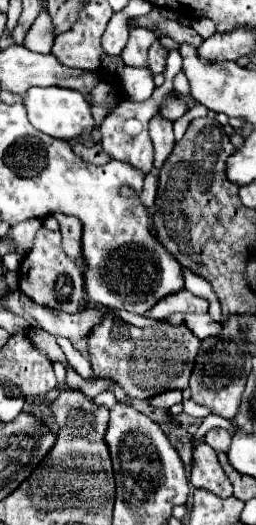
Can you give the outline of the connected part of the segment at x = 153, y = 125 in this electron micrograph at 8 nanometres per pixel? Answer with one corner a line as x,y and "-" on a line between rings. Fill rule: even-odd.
155,115
149,123
149,133
151,133
153,147
155,147
155,169
159,171
161,165
165,163
165,159
171,155
171,151
175,147
173,123
169,123
167,119

